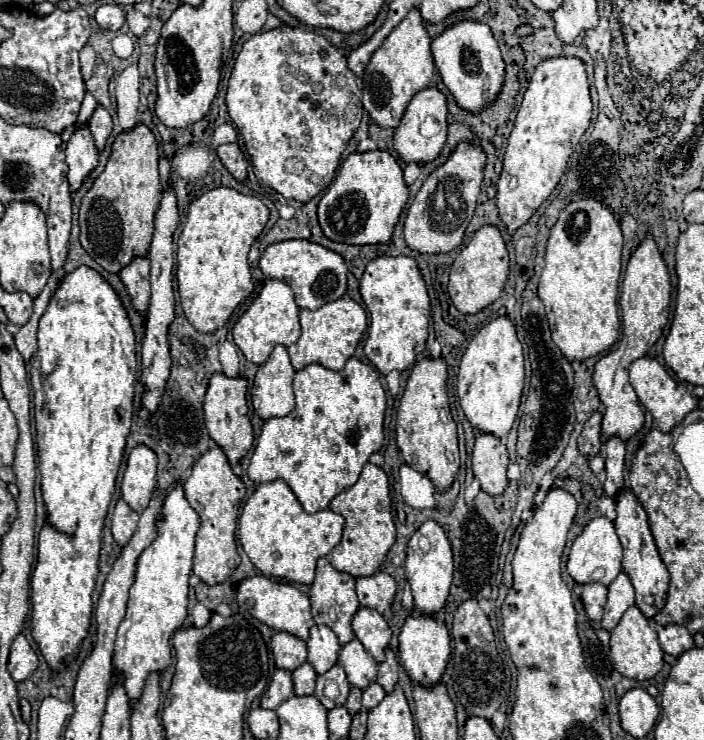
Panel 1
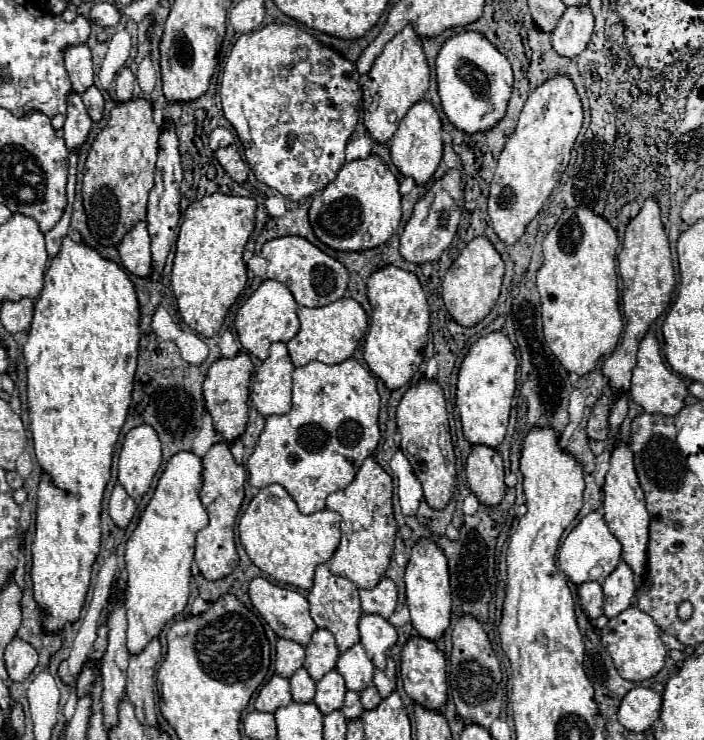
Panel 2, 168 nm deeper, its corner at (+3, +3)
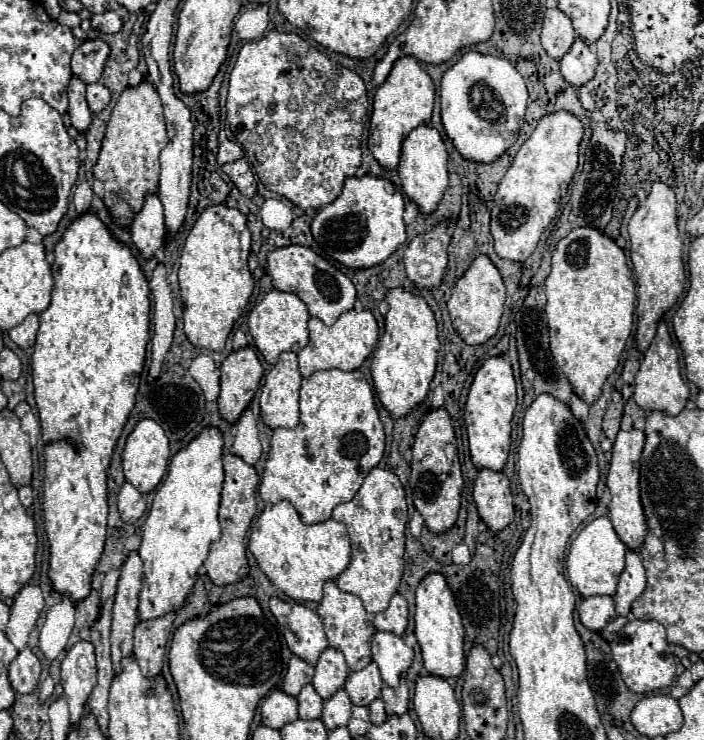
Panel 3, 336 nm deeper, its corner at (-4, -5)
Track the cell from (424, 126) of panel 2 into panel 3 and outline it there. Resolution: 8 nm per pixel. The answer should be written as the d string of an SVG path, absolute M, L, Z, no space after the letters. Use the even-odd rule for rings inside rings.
M420 125L416 127L402 145L402 157L398 165L398 175L402 181L402 189L410 201L414 201L424 217L432 215L442 201L448 189L448 153L440 133L434 127Z

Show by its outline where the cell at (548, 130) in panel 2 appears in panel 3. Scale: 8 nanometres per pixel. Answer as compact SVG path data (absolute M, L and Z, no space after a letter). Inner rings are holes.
M558 111L542 117L530 139L520 147L492 203L490 231L498 257L522 263L535 251L542 231L556 217L560 199L578 167L578 145L582 135L582 123L572 113Z

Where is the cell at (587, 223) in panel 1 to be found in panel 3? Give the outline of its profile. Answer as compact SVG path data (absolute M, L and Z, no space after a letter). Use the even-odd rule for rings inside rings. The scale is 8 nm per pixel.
M578 227L558 241L552 271L546 277L546 317L550 351L566 373L574 393L592 405L608 375L616 369L632 329L636 285L626 265L625 252L604 233Z

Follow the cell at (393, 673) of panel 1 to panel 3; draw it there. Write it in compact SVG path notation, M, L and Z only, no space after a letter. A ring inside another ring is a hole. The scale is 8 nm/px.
M402 679L402 683L400 683L398 689L384 687L382 689L382 699L386 703L386 713L388 715L404 715L408 711L408 703L410 703L406 681Z

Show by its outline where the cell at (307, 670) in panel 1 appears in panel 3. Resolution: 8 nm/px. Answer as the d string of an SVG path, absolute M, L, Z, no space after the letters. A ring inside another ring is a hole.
M306 685L298 695L298 715L300 719L318 719L322 713L322 697L314 691L312 685Z

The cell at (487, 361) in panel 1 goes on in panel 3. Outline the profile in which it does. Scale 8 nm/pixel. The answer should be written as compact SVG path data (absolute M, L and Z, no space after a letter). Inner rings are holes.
M490 357L478 369L464 405L464 423L470 443L470 457L478 469L502 471L510 453L512 415L516 409L516 381L510 363L504 357Z

